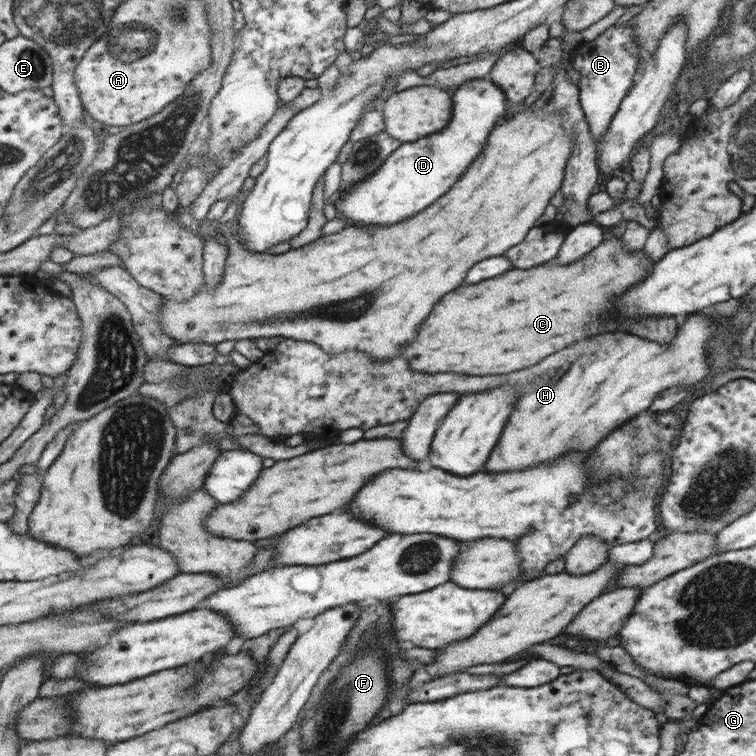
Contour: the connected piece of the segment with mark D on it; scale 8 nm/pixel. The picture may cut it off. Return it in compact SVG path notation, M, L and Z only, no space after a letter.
M483 78L461 83L450 95L453 97L453 112L450 114L450 122L446 124L447 128L418 141L401 143L385 158L385 161L371 177L356 182L347 191L341 188L340 194L333 203L337 216L345 217L345 220L349 220L349 225L357 224L354 227L373 227L377 224L399 222L399 220L405 220L405 218L413 216L415 212L423 210L431 202L435 202L439 196L443 196L453 186L453 182L457 182L457 178L463 174L463 170L467 169L475 156L479 156L479 152L482 152L487 142L487 136L491 134L491 129L495 128L497 122L503 120L506 96L493 81Z

